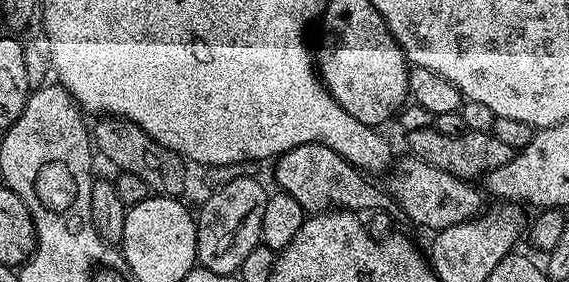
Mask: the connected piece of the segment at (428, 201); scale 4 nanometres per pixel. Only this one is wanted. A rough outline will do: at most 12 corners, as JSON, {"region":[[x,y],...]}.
{"region":[[424,160],[398,161],[396,209],[437,233],[484,211],[474,183]]}

